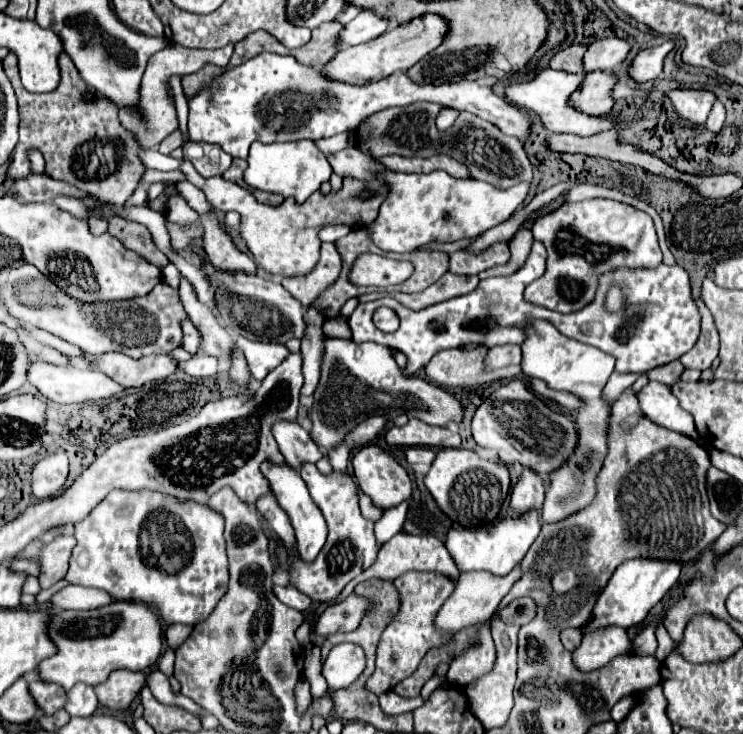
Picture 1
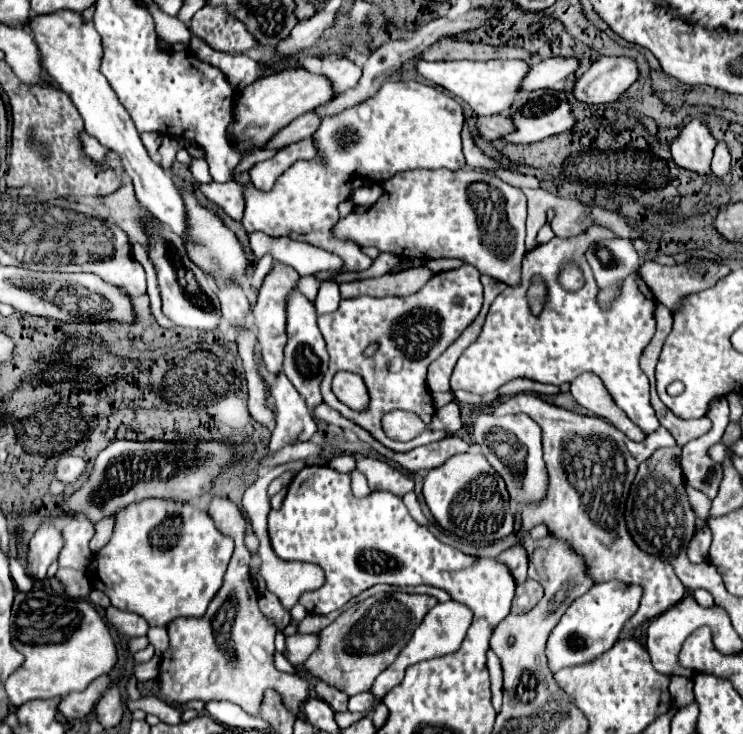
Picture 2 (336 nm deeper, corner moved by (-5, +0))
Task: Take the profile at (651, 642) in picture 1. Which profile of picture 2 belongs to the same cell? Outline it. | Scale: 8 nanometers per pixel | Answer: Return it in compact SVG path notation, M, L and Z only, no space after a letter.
M698 518L696 528L700 528L700 532L696 532L696 536L692 538L692 542L688 546L688 558L694 564L708 560L708 548L710 548L710 542L712 542L712 536L710 536L708 526L706 526L704 520Z

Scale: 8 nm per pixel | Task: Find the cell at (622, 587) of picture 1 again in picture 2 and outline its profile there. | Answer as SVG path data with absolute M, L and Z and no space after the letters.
M618 580L594 584L584 596L580 596L566 610L566 614L562 616L562 620L558 622L558 626L552 630L548 638L546 656L552 672L566 666L592 662L600 654L610 650L616 644L626 620L630 620L636 614L640 606L640 598L642 598L642 588L636 584L626 586L624 582L618 582Z

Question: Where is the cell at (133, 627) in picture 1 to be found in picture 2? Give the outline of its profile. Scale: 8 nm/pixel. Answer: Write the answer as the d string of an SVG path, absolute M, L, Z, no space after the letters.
M42 586L16 594L12 606L12 644L24 654L24 664L6 682L12 706L36 698L82 692L118 662L114 638L96 608L88 600L58 596Z

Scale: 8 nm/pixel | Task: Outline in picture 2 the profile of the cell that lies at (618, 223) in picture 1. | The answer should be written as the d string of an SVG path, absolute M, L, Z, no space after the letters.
M568 262L560 268L558 272L558 284L566 290L566 292L576 292L584 286L582 282L582 272L574 262Z

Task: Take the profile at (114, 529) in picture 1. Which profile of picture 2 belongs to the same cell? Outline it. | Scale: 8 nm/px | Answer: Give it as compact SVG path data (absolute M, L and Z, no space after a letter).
M148 498L116 514L110 542L88 566L92 588L110 596L112 606L166 628L176 618L202 618L222 586L234 542L222 534L208 512L166 498Z

